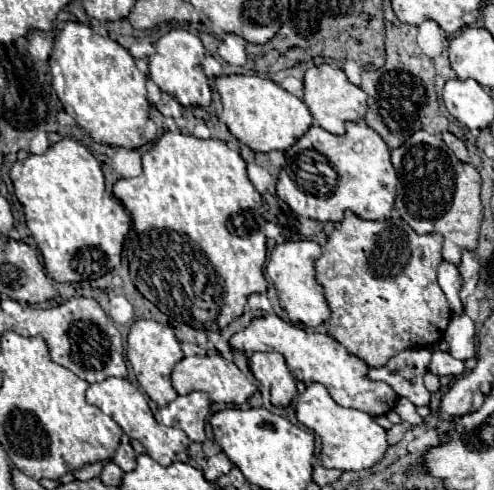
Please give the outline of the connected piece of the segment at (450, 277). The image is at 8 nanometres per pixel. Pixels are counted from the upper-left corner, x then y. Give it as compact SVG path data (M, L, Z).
M442 262L438 268L438 282L440 282L440 288L444 290L444 294L450 302L450 308L456 314L462 314L464 306L462 306L462 300L458 296L460 288L462 288L462 276L458 272L458 266L450 264L450 262Z

